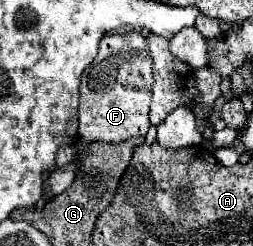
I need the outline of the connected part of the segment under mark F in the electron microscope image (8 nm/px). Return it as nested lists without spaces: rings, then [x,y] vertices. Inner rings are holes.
[[[141,33],[105,35],[99,53],[81,77],[79,139],[121,143],[131,137],[145,137],[149,129],[149,105],[153,91],[153,63],[147,53],[147,39]]]

